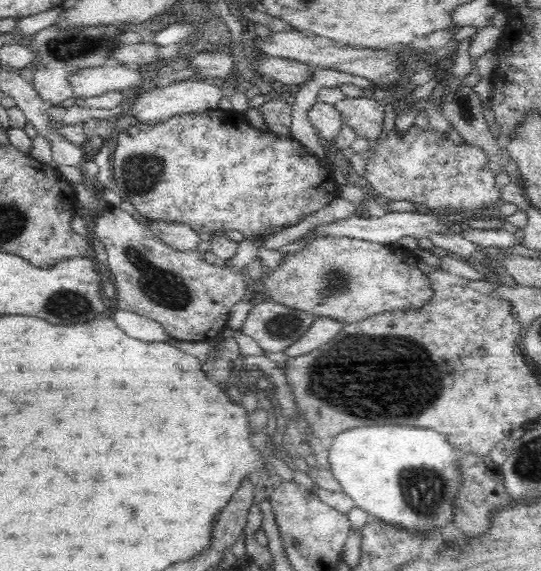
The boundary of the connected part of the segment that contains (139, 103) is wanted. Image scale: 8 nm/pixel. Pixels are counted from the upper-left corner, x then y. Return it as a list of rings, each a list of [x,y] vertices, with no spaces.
[[[194,78],[173,82],[162,88],[156,86],[153,89],[147,89],[132,105],[126,105],[126,107],[129,109],[130,115],[135,117],[136,121],[141,123],[157,123],[180,113],[193,113],[215,109],[221,99],[223,99],[223,93],[217,85],[207,82],[205,79]]]

